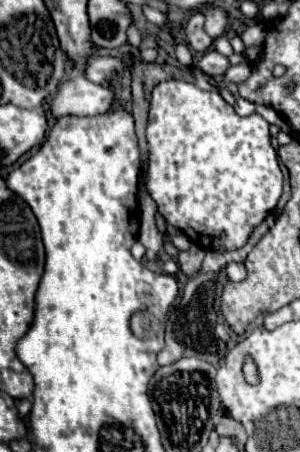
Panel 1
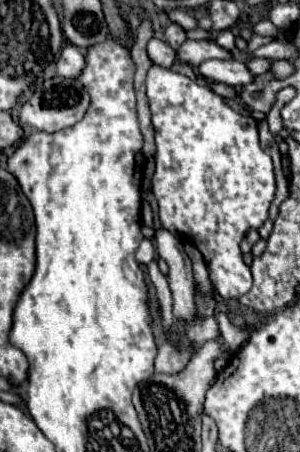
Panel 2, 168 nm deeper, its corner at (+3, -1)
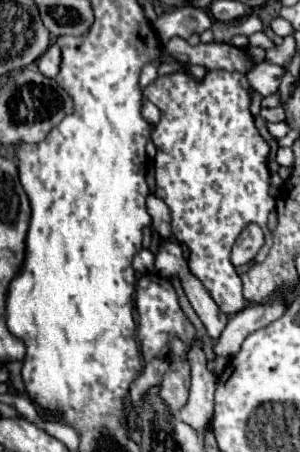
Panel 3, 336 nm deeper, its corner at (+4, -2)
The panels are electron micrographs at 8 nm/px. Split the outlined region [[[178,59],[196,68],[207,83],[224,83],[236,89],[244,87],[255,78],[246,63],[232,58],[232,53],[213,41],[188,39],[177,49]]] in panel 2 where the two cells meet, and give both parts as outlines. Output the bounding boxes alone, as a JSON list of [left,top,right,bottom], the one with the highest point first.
[[176,38,232,68],[196,59,255,89]]

